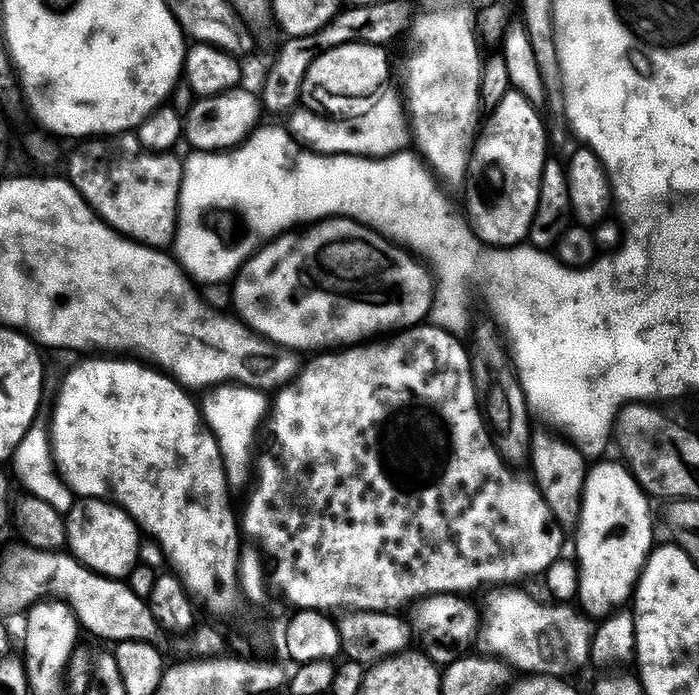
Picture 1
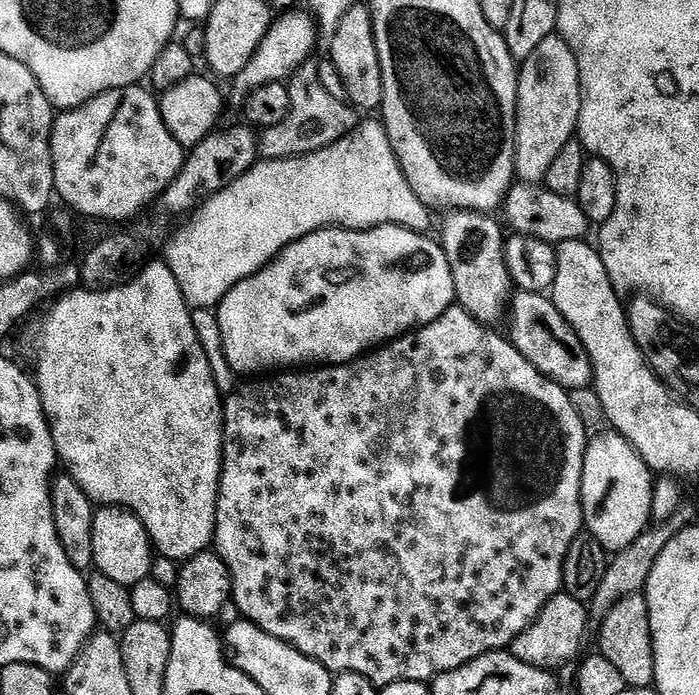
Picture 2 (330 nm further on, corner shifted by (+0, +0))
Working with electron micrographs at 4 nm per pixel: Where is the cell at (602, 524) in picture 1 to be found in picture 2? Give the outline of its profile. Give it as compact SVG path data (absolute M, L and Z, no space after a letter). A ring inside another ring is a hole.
M608 430L605 436L596 434L587 441L585 450L585 464L582 470L582 510L584 511L584 528L587 535L600 543L609 553L615 554L626 546L633 544L638 537L649 527L652 520L652 485L654 473L651 468L642 462L642 458L614 430Z

